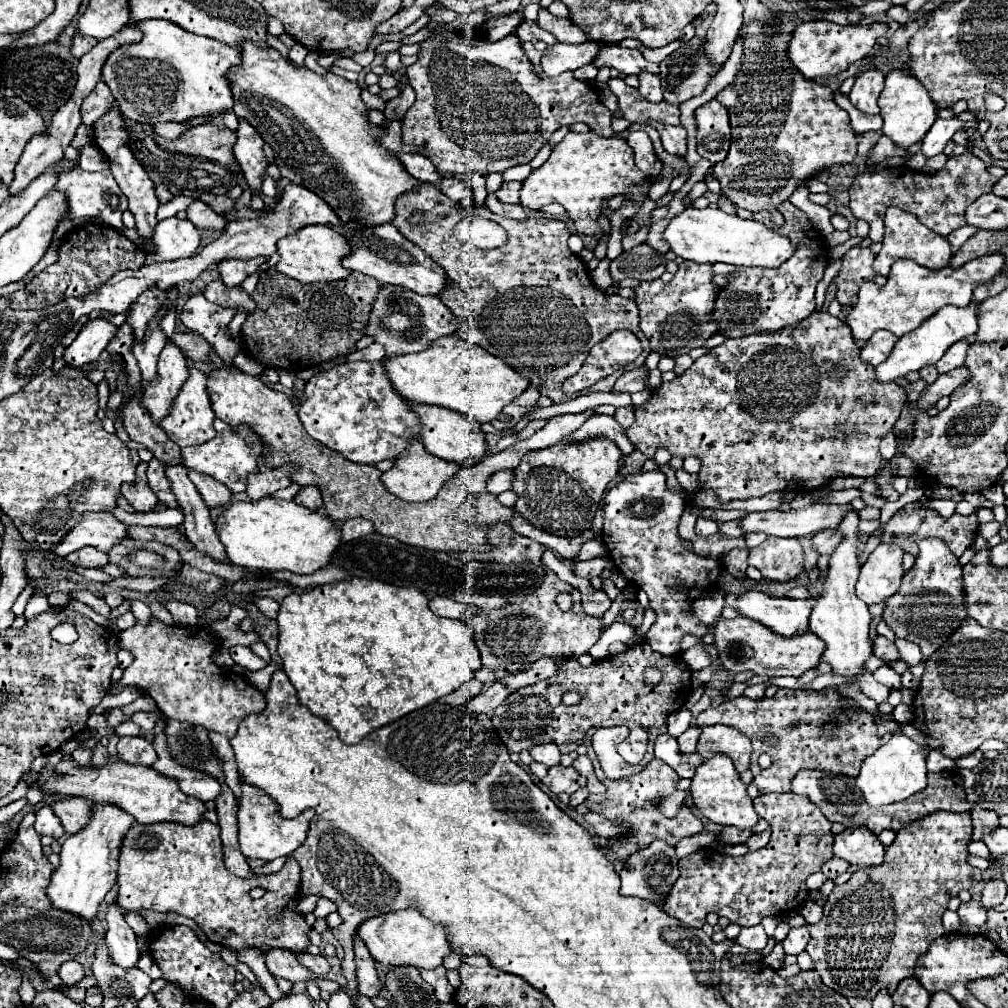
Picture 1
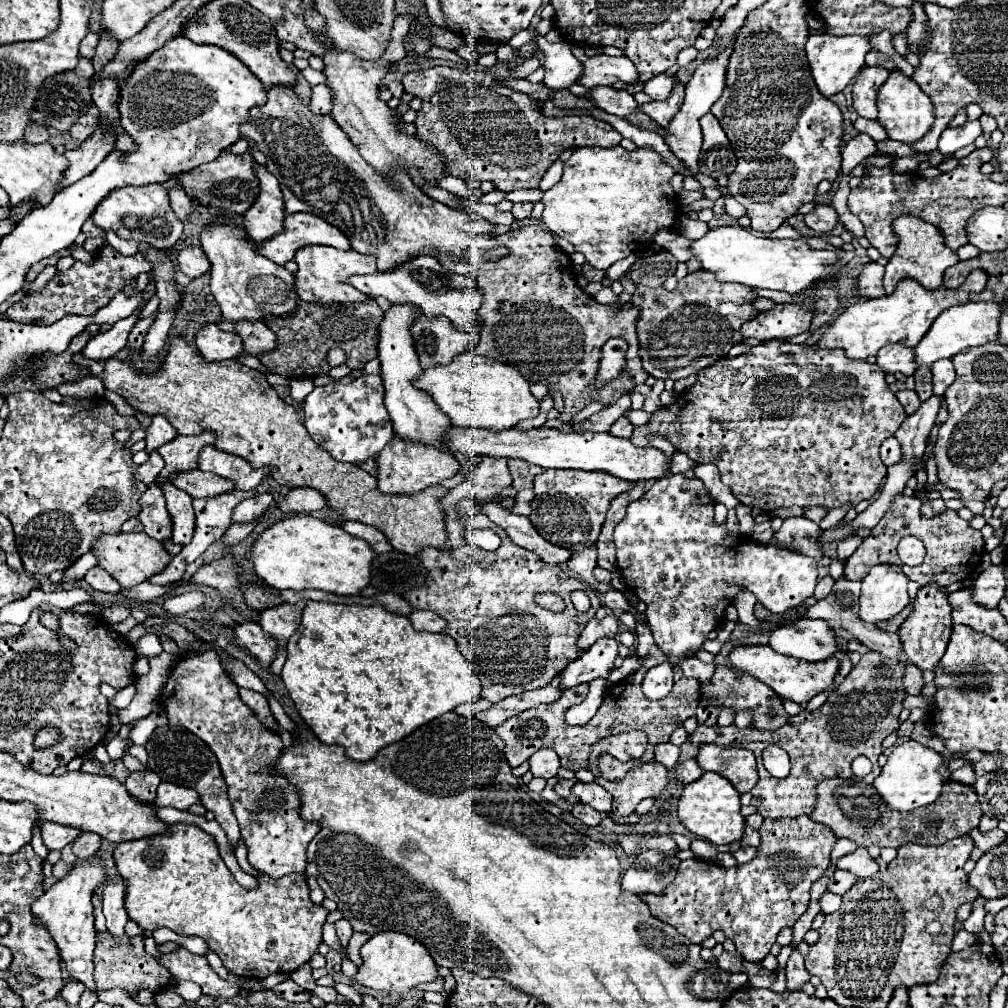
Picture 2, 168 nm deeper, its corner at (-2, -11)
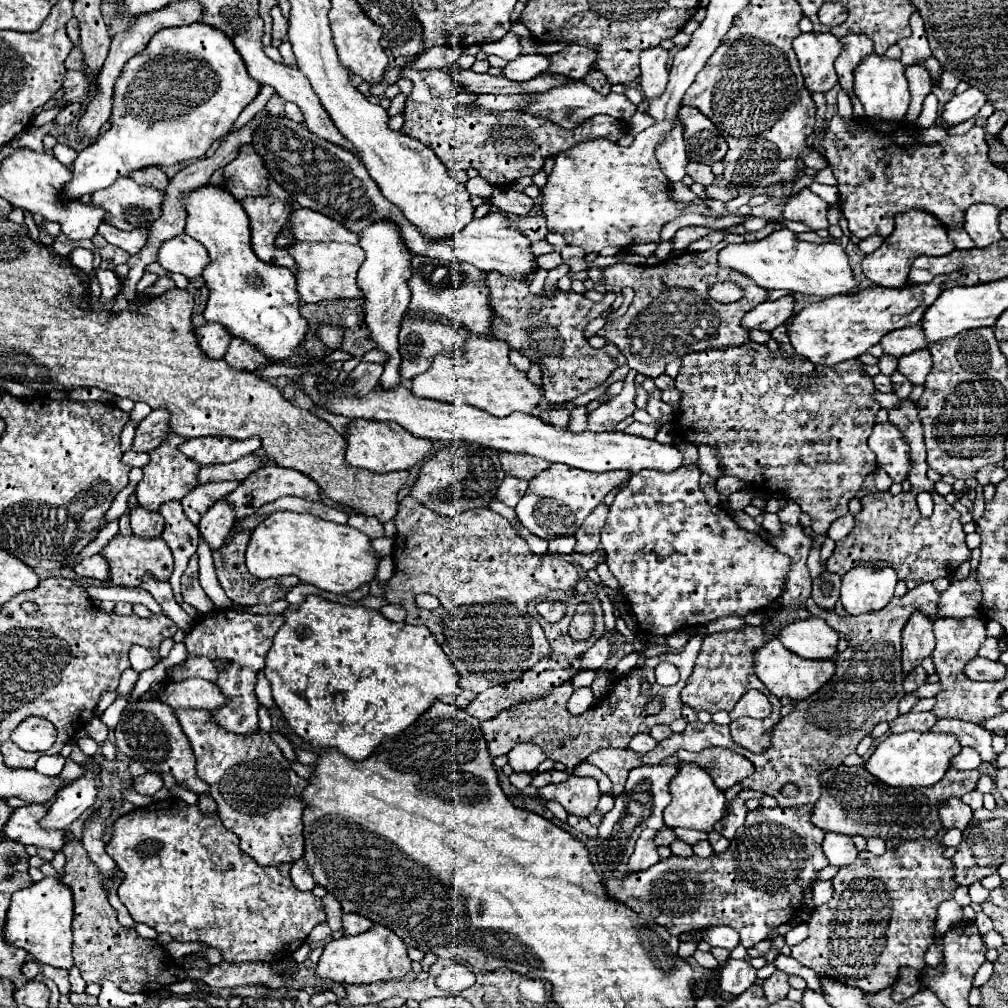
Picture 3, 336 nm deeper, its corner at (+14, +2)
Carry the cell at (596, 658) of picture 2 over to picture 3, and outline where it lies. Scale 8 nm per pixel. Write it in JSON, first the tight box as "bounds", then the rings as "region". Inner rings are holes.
{"bounds":[582,637,612,669],"region":[[[606,637],[598,639],[594,647],[590,647],[584,655],[582,655],[582,665],[586,669],[602,669],[602,665],[606,663],[606,659],[612,655],[612,645]]]}

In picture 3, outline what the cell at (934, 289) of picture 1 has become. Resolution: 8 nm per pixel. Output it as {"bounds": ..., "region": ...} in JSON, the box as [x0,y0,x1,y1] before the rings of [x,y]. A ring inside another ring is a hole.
{"bounds":[786,273,960,367],"region":[[[950,273],[950,275],[938,275],[924,285],[906,285],[900,289],[888,289],[876,285],[848,297],[838,295],[820,299],[798,311],[786,323],[786,333],[798,355],[806,357],[816,365],[832,367],[846,359],[860,357],[872,345],[878,345],[886,333],[920,323],[924,311],[940,295],[940,285],[958,277],[960,277],[958,273]]]}

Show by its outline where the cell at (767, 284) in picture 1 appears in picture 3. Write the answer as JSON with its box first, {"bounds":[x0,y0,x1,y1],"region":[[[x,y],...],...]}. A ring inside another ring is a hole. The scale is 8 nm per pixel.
{"bounds":[742,297,794,331],"region":[[[782,297],[778,301],[764,301],[750,309],[742,317],[744,329],[760,329],[760,331],[772,331],[778,325],[786,323],[794,313],[794,299],[792,297]]]}

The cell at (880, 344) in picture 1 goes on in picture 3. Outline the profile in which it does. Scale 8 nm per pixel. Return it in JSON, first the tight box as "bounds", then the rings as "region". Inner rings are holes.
{"bounds":[880,325,928,357],"region":[[[912,325],[912,327],[902,327],[892,333],[888,333],[880,341],[882,349],[886,355],[902,357],[908,353],[914,353],[916,349],[926,349],[928,341],[924,341],[924,329],[922,325]]]}

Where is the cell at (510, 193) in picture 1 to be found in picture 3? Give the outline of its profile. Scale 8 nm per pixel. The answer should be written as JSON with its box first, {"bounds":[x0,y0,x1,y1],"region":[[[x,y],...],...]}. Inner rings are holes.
{"bounds":[492,189,534,215],"region":[[[496,189],[492,197],[492,205],[512,215],[528,215],[534,209],[534,201],[530,197],[512,189]]]}

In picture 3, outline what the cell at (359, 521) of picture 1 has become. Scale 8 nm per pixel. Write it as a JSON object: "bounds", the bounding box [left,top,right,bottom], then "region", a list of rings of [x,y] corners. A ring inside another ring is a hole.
{"bounds":[348,515,384,539],"region":[[[350,515],[348,525],[356,527],[358,531],[366,533],[370,539],[378,539],[384,537],[384,527],[376,517],[368,517],[368,515]]]}

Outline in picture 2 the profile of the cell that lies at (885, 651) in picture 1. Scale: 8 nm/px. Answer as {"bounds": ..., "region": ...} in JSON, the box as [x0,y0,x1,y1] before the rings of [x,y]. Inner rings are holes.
{"bounds":[902,664,924,694],"region":[[[906,664],[904,666],[902,684],[904,684],[906,694],[920,694],[920,688],[924,686],[924,682],[922,682],[922,672],[918,670],[916,664]]]}

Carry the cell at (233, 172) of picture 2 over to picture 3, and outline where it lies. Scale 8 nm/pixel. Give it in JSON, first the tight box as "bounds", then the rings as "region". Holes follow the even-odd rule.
{"bounds":[222,145,268,199],"region":[[[252,145],[242,147],[238,157],[224,167],[222,187],[228,189],[236,199],[244,199],[248,195],[268,195],[268,169],[264,169],[264,161],[252,149]]]}

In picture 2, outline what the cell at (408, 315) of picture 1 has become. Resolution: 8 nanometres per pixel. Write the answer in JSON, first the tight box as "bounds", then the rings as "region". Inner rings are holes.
{"bounds":[410,314,478,368],"region":[[[416,314],[410,334],[422,368],[450,364],[456,354],[472,350],[478,342],[470,332],[456,330],[448,318],[428,318],[426,314]]]}

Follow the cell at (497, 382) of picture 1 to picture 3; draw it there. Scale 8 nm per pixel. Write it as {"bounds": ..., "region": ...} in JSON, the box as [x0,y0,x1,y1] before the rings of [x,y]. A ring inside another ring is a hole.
{"bounds":[412,335,542,417],"region":[[[472,335],[466,341],[464,357],[454,359],[446,355],[436,355],[430,369],[412,379],[412,393],[416,397],[436,401],[466,403],[496,417],[508,417],[514,411],[532,415],[532,411],[538,407],[538,401],[542,399],[542,387],[530,383],[526,373],[516,369],[508,361],[508,351],[510,347],[502,339]]]}

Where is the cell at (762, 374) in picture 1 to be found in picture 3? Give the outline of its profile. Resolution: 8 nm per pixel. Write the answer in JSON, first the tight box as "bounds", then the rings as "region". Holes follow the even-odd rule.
{"bounds":[676,341,880,535],"region":[[[750,341],[742,347],[706,349],[686,355],[676,377],[676,389],[682,393],[678,431],[682,431],[684,441],[716,445],[726,475],[744,479],[750,489],[754,485],[760,493],[770,491],[796,501],[812,517],[816,535],[826,535],[832,521],[848,513],[848,503],[856,497],[864,477],[876,471],[876,455],[866,441],[880,403],[872,397],[872,377],[862,371],[860,359],[834,367],[814,365],[800,355],[794,359],[784,359],[782,355],[772,359],[766,345]]]}

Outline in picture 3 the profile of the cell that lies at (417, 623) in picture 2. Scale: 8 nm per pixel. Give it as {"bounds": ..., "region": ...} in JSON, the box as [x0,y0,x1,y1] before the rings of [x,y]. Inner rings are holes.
{"bounds":[380,603,406,621],"region":[[[392,603],[380,607],[380,613],[390,621],[404,621],[406,617],[406,609],[402,605],[392,605]]]}

